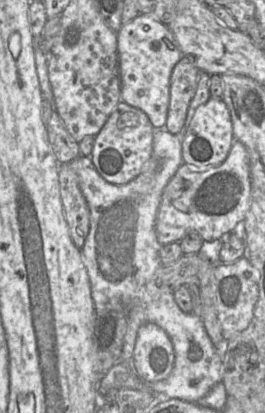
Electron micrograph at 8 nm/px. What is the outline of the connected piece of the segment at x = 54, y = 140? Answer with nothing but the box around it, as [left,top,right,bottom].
[47,109,81,164]

